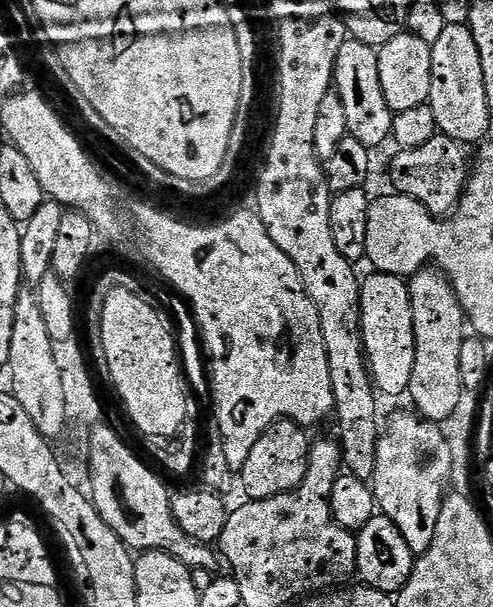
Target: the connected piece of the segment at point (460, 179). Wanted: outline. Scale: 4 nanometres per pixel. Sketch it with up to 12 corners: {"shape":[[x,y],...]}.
{"shape":[[441,135],[398,149],[395,194],[446,219],[462,202],[472,153]]}

